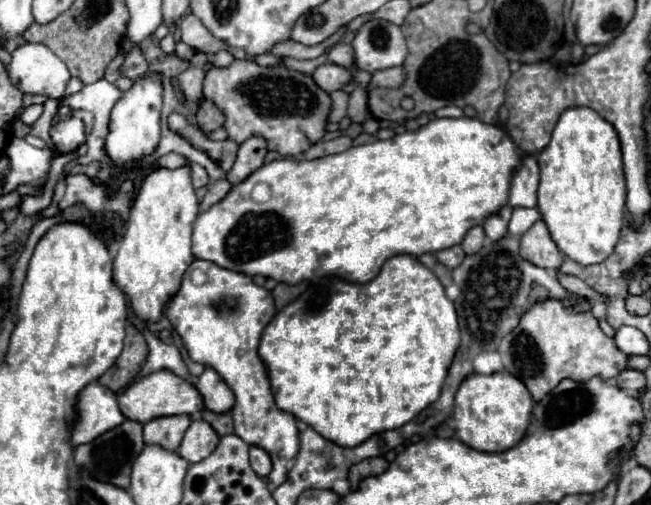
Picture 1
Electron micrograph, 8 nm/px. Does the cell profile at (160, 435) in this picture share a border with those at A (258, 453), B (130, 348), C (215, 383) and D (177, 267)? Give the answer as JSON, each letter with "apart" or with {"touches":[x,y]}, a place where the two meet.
{"A":"apart","B":"apart","C":"apart","D":"apart"}

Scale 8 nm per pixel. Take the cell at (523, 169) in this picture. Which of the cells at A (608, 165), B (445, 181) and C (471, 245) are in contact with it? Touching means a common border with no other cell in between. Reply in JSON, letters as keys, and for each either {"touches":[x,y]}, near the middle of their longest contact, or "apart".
{"A":{"touches":[539,179]},"B":{"touches":[512,176]},"C":"apart"}

